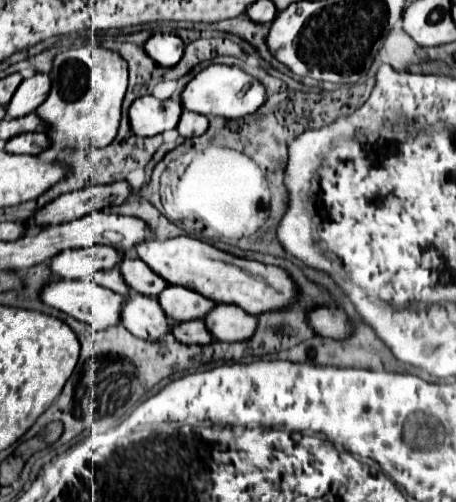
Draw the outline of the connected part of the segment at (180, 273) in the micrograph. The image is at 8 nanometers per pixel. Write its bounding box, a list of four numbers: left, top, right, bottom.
[135,235,295,315]

